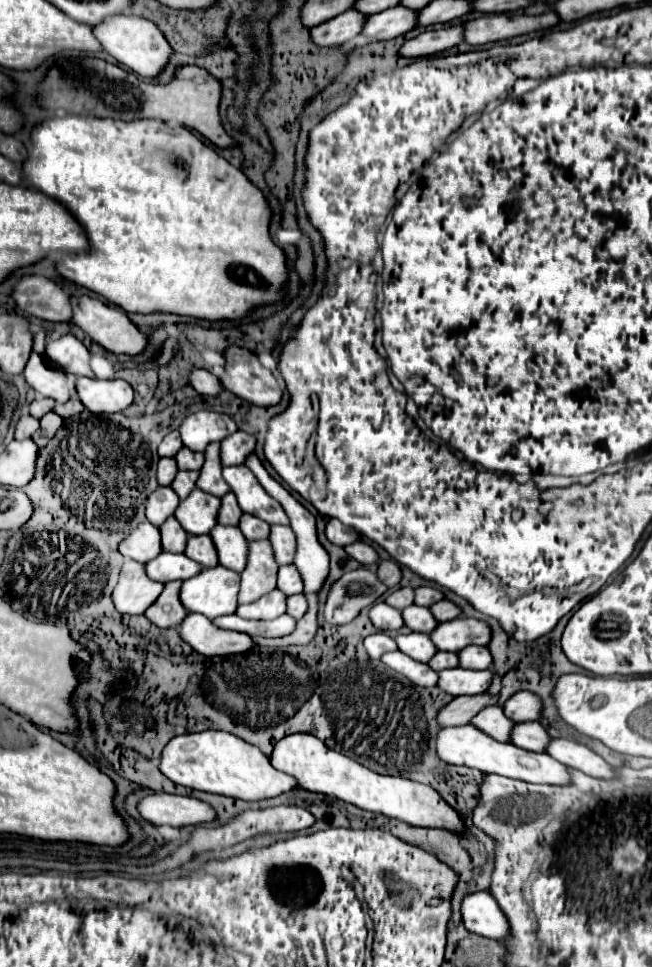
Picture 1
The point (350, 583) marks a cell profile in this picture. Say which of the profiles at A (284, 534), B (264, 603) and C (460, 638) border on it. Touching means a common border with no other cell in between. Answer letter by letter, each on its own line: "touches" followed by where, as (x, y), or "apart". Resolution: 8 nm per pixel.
A: apart
B: apart
C: apart

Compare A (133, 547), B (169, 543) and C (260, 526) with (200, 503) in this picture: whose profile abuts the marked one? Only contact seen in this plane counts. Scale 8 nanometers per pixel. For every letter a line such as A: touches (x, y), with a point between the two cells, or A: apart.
A: apart
B: touches (180, 525)
C: apart

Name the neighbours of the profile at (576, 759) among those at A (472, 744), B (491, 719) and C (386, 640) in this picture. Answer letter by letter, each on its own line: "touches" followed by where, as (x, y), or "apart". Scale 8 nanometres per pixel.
A: touches (556, 759)
B: apart
C: apart

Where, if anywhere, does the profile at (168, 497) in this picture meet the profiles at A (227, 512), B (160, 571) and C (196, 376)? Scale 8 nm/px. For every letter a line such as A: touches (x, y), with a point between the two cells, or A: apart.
A: apart
B: apart
C: apart

